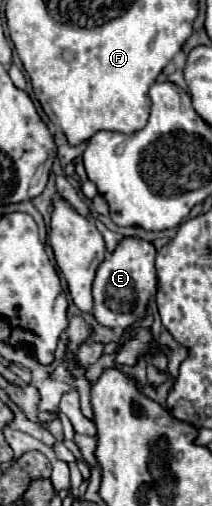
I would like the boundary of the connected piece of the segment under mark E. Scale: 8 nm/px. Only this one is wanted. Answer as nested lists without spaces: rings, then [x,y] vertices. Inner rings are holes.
[[[127,237],[117,249],[107,257],[99,269],[93,283],[93,299],[95,309],[93,315],[97,323],[109,329],[127,329],[141,315],[145,315],[145,305],[155,297],[157,277],[155,277],[155,247],[149,241]],[[139,305],[139,307],[137,307]]]

